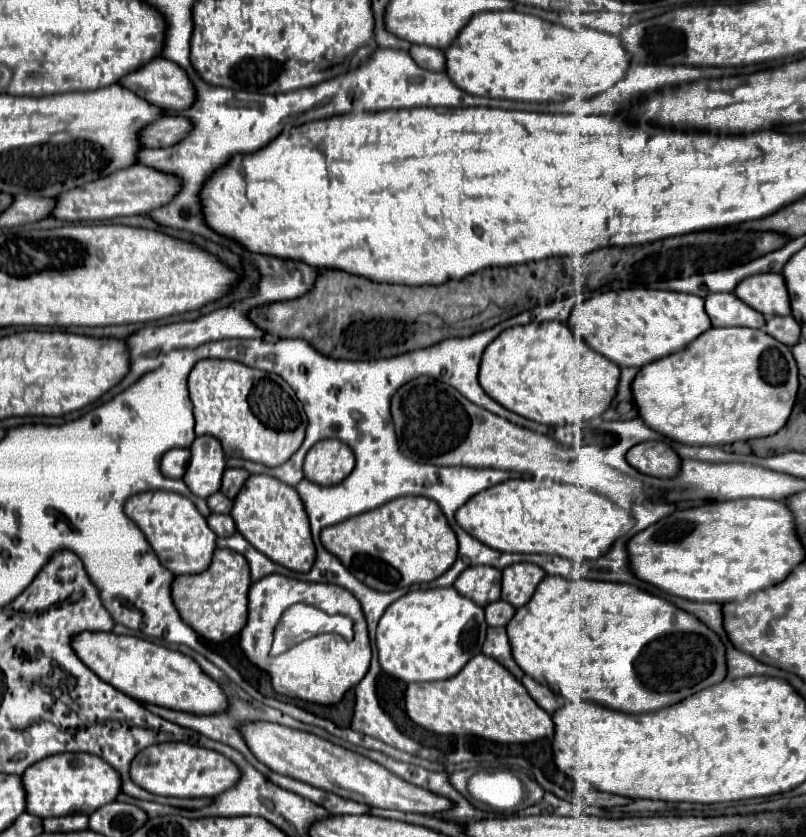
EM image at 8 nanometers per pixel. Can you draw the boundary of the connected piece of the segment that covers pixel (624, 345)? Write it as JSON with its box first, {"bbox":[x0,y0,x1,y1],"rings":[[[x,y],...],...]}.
{"bbox":[567,287,711,367],"rings":[[[636,287],[602,292],[575,305],[567,325],[593,351],[619,367],[643,367],[663,355],[683,349],[707,331],[711,321],[703,309],[703,299],[695,295]]]}

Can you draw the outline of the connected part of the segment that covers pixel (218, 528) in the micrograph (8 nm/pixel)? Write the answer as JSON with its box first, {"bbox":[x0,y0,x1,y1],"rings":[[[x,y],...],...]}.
{"bbox":[207,513,235,537],"rings":[[[211,513],[207,517],[207,523],[209,523],[209,529],[217,537],[229,537],[229,535],[235,533],[235,523],[233,523],[231,515],[215,515],[215,513]]]}

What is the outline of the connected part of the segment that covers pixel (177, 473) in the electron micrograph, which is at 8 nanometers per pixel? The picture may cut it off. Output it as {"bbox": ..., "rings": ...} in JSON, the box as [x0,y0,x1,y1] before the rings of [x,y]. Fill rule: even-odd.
{"bbox":[161,449,189,479],"rings":[[[171,449],[167,451],[163,457],[161,457],[161,473],[165,477],[173,477],[173,479],[181,479],[185,469],[187,469],[187,463],[189,463],[189,449]]]}

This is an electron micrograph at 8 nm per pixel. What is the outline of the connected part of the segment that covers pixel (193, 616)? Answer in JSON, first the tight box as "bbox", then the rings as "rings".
{"bbox":[171,549,251,643],"rings":[[[215,549],[207,571],[199,575],[177,575],[171,583],[171,597],[181,619],[193,627],[203,639],[223,643],[247,623],[247,591],[251,587],[249,565],[245,557],[231,549]]]}

